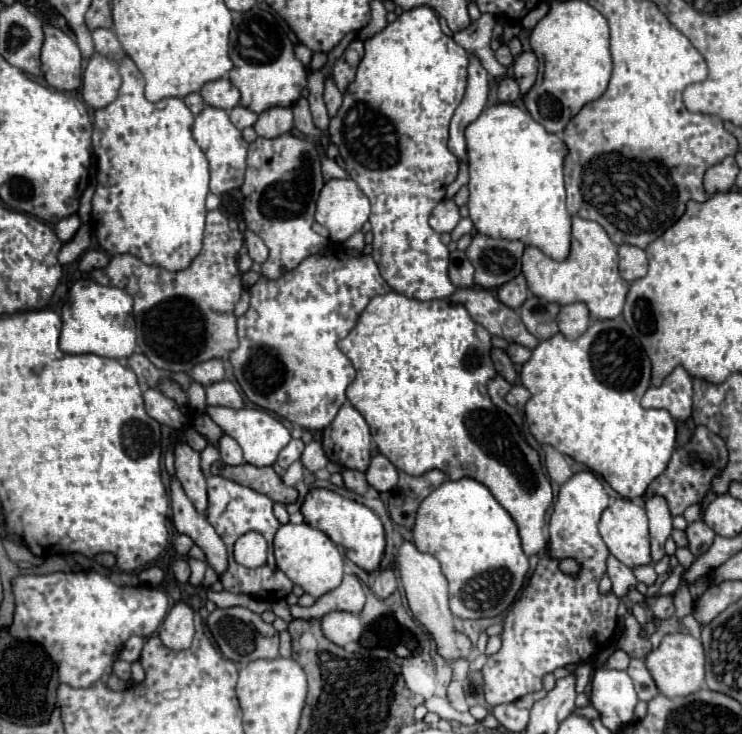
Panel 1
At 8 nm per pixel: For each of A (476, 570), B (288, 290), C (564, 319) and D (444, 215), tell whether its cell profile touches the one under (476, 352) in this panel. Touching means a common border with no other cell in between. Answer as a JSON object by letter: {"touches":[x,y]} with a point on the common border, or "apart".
{"A":{"touches":[499,503]},"B":{"touches":[346,336]},"C":"apart","D":"apart"}

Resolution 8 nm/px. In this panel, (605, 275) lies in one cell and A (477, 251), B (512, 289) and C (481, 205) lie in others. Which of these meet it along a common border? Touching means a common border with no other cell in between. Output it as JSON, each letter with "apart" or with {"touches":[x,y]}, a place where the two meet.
{"A":{"touches":[521,259]},"B":{"touches":[526,282]},"C":{"touches":[550,256]}}

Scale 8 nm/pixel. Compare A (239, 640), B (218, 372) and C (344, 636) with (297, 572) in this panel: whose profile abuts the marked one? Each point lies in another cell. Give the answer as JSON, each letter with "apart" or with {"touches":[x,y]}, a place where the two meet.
{"A":"apart","B":"apart","C":"apart"}

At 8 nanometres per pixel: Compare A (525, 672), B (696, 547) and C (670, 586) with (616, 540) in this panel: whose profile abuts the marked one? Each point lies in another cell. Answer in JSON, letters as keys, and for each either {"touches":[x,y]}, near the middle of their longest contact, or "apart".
{"A":{"touches":[598,522]},"B":"apart","C":"apart"}

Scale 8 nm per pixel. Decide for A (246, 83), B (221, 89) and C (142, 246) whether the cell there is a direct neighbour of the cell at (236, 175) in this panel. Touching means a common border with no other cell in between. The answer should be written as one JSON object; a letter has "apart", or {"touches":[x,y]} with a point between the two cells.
{"A":"apart","B":{"touches":[217,107]},"C":{"touches":[202,152]}}

